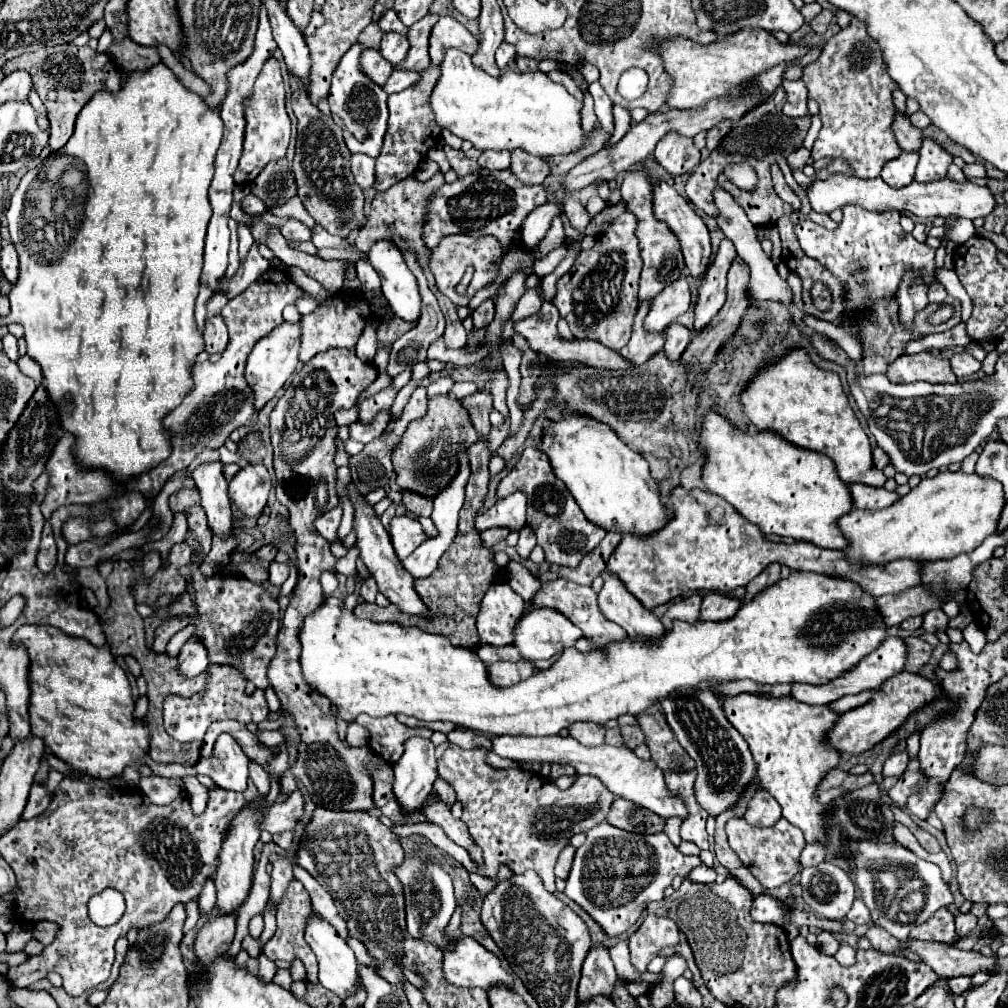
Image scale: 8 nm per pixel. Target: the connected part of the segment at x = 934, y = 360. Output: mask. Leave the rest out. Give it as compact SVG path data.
M926 352L902 356L894 360L888 366L886 376L890 382L910 384L910 382L930 382L930 384L946 384L946 382L958 382L950 368L950 360L944 360L940 356L930 356Z

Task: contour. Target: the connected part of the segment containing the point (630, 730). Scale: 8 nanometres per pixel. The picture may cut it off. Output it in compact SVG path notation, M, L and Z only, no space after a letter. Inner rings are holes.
M636 724L620 726L620 734L622 734L622 738L624 738L624 746L626 746L628 750L634 750L636 746L646 744L644 732L642 732L642 730L640 730L640 726L636 726Z

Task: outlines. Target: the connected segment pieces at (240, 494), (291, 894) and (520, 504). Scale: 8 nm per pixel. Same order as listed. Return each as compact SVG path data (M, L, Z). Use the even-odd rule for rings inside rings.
M262 462L242 468L230 480L230 498L246 516L258 516L268 500L272 480Z
M292 880L280 900L280 908L278 908L278 930L272 936L272 940L264 946L264 954L276 962L276 960L286 960L286 962L294 962L296 958L302 960L306 972L308 972L308 982L310 984L318 984L318 970L316 970L316 956L312 952L312 948L308 946L308 942L304 940L304 930L306 930L306 920L312 914L312 904L310 904L310 896L306 892L306 888L298 882Z
M516 492L508 498L498 500L488 512L478 514L478 530L488 530L496 526L506 526L510 530L522 530L526 524L526 494Z

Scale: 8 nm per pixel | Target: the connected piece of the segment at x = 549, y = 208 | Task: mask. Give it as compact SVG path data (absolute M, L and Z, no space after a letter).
M546 202L546 206L538 206L538 210L528 214L524 228L522 228L524 250L532 250L546 236L546 230L550 228L550 220L558 214L560 214L560 210L552 202Z

